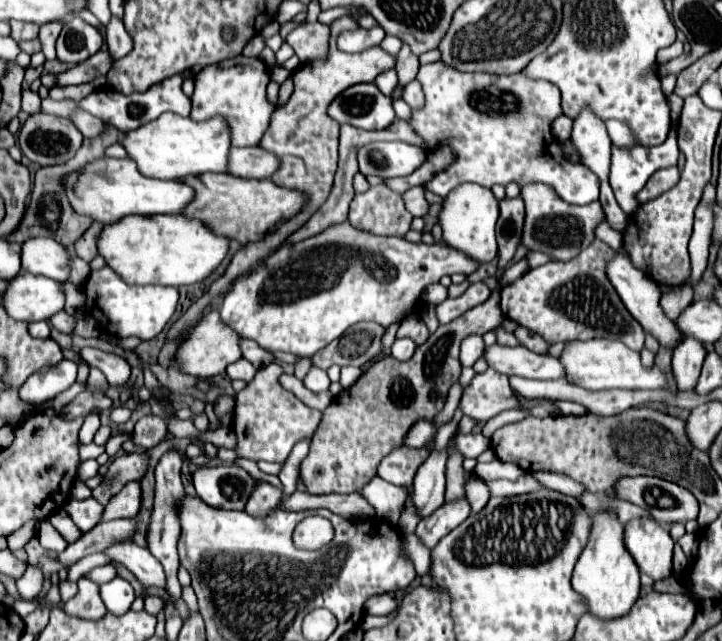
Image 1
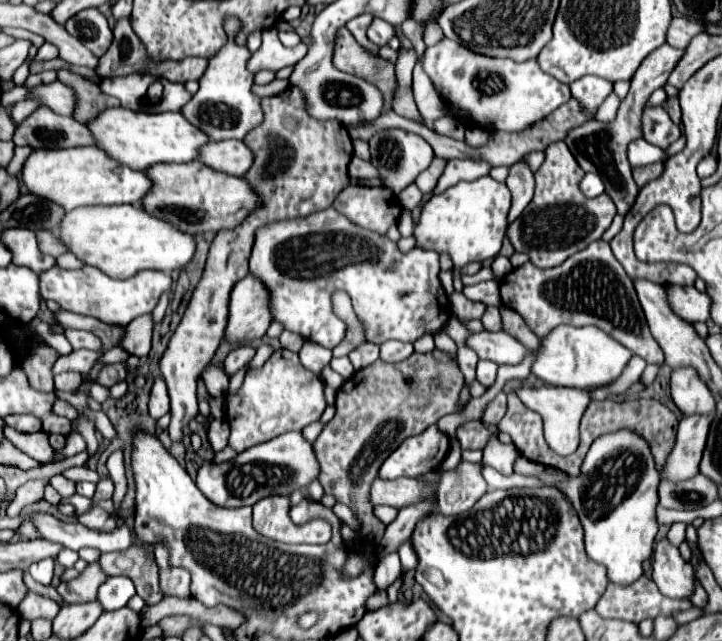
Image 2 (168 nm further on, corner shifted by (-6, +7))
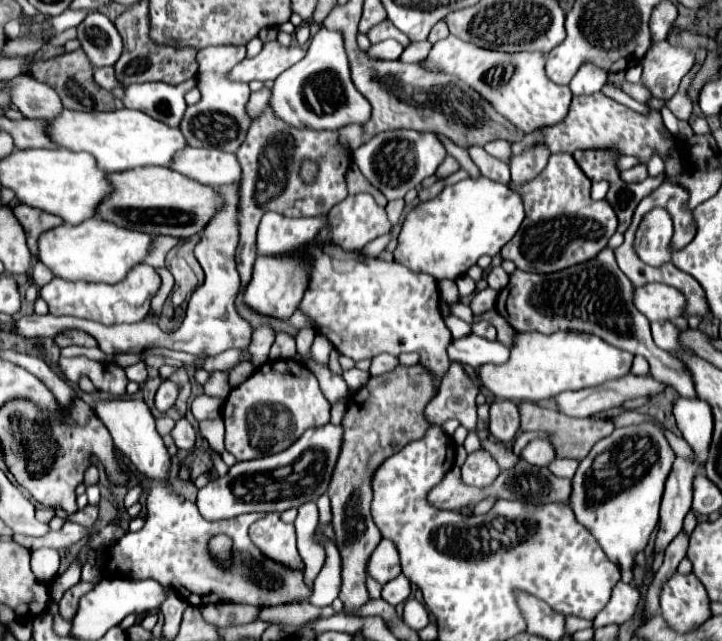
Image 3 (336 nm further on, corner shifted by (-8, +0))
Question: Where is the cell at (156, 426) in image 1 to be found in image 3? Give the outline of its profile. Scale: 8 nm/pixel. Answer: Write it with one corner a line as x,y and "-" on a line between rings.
163,380
161,386
159,386
159,390
157,390
157,394
155,394
155,406
157,406
157,410
159,412
169,410
175,404
177,396
179,396
179,386
175,382
171,382
171,380

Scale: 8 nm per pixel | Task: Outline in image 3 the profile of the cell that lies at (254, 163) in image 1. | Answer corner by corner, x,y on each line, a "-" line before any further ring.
183,148
169,168
211,188
217,188
217,184
233,184
241,178
241,166
235,154
207,148

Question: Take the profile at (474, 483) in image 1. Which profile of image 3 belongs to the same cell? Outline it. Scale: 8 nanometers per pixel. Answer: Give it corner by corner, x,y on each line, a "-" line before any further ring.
643,422
635,426
615,428
609,438
599,440
585,460
581,460
579,470
573,478
573,494
571,494
571,508
581,524
585,524
591,534
597,538
605,554
621,568
633,568
633,552
645,550
649,544
651,532
657,528
659,522
659,504
665,488
665,480
669,476
669,468
673,466
675,452
669,448
665,432
661,426
653,422

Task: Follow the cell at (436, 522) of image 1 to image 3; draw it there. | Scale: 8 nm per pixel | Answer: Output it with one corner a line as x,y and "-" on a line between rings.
485,448
471,452
461,468
463,482
469,486
489,486
499,476
499,472
501,468
497,468
497,462
493,462
493,456
489,456

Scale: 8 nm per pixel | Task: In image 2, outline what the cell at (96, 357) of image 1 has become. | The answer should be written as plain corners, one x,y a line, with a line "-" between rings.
65,329
65,337
69,339
69,343
73,345
73,349
91,349
91,351
99,351
103,349
103,343
99,337
95,337
89,331
77,331
77,329

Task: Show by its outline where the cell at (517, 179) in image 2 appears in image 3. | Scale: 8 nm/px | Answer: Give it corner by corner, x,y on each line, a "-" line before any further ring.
545,144
529,148
529,152
521,152
521,156
511,160
511,180
515,184
525,184
533,180
545,168
549,156
551,152
545,148

